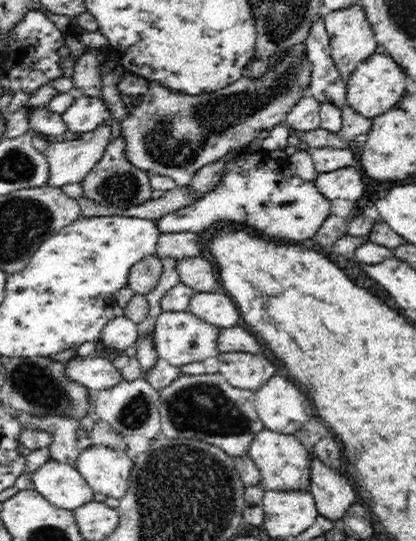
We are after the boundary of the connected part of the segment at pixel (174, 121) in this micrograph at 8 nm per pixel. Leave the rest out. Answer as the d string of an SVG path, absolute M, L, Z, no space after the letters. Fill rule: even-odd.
M299 43L283 51L281 60L277 60L261 78L250 78L245 75L225 88L198 96L176 94L161 83L149 82L143 101L137 106L123 104L122 98L119 99L117 96L115 71L104 70L100 98L109 106L112 120L119 122L121 135L125 137L125 155L133 167L152 174L169 176L176 182L177 187L187 187L199 168L221 160L231 150L239 150L245 148L247 144L259 141L257 135L262 130L269 131L277 124L285 124L287 113L307 95L312 67L306 54L306 45Z

